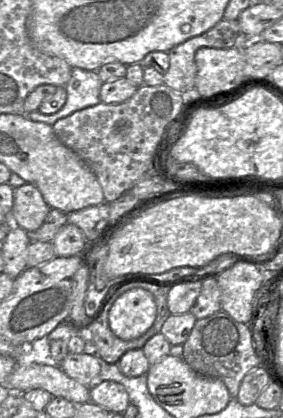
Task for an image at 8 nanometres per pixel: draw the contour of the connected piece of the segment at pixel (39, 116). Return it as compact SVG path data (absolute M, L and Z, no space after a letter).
M72 68L71 78L65 85L67 100L65 105L56 113L43 114L39 110L32 111L26 116L36 122L54 123L70 114L87 107L97 105L100 100L102 81L97 71L89 71L81 68Z

